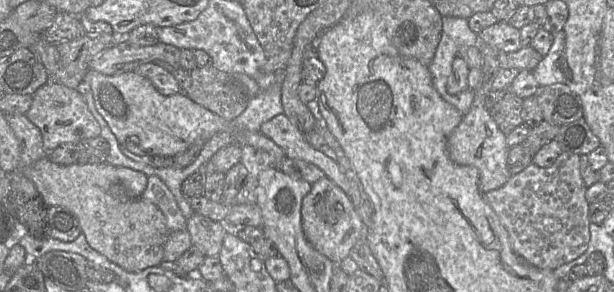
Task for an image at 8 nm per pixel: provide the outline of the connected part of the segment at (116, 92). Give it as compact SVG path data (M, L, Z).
M89 69L83 82L89 85L95 107L117 141L134 154L173 157L191 146L202 146L218 132L227 131L234 135L234 142L266 151L271 157L271 167L279 168L279 163L286 156L280 146L262 133L236 129L232 121L209 111L183 92L163 95L147 78L135 71L105 75Z

